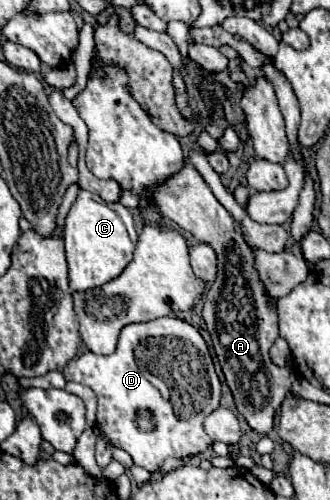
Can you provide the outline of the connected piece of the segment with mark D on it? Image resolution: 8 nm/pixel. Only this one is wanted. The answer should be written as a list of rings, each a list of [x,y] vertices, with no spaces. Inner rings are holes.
[[[159,317],[147,323],[131,323],[123,327],[113,355],[95,355],[85,351],[81,357],[67,363],[63,375],[67,381],[87,385],[95,391],[99,401],[97,427],[111,439],[113,445],[125,449],[133,457],[135,465],[141,465],[151,473],[157,471],[169,457],[189,461],[191,457],[207,451],[213,443],[203,429],[203,419],[219,407],[221,383],[205,339],[197,327],[183,319]],[[141,419],[149,419],[151,425],[139,425]]]

